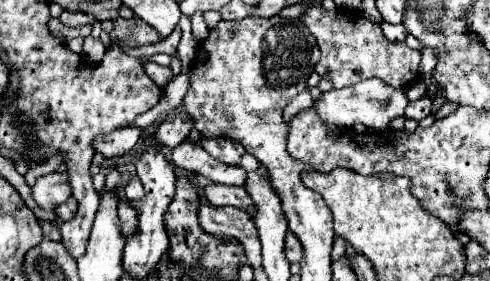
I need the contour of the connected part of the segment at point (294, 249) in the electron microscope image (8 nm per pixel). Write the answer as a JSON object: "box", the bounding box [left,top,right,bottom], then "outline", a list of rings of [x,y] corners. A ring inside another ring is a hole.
{"box":[285,232,301,264],"outline":[[[287,232],[287,236],[285,236],[285,256],[291,264],[301,260],[301,242],[291,232]]]}

